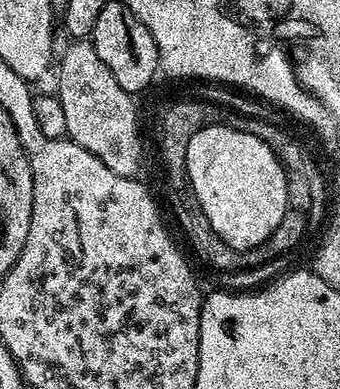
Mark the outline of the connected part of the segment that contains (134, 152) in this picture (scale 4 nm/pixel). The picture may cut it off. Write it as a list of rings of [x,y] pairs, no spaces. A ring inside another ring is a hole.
[[[73,40],[68,44],[70,46],[62,54],[60,51],[59,61],[55,66],[55,74],[57,70],[55,93],[59,104],[63,104],[63,116],[67,120],[66,135],[75,144],[87,148],[87,152],[103,160],[103,164],[107,164],[111,172],[124,178],[132,178],[141,166],[141,152],[143,152],[143,145],[138,141],[141,129],[136,128],[133,121],[134,112],[139,110],[138,103],[135,103],[134,95],[119,88],[119,80],[115,80],[115,76],[111,76],[111,68],[107,68],[107,64],[99,60],[99,52],[95,52],[92,41]]]

